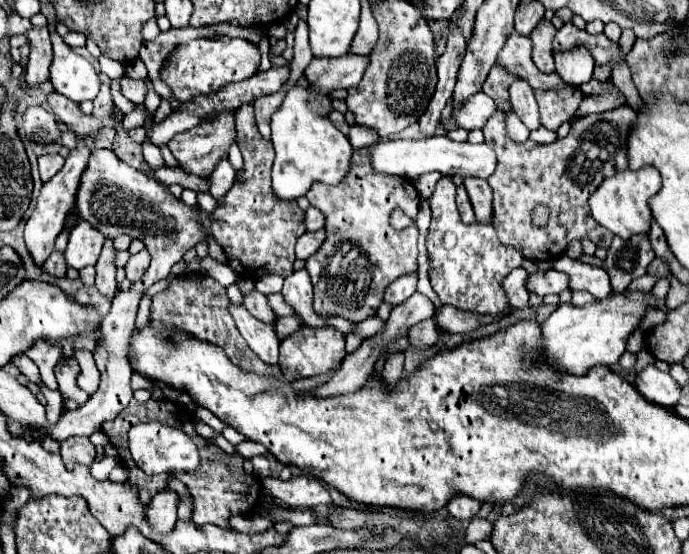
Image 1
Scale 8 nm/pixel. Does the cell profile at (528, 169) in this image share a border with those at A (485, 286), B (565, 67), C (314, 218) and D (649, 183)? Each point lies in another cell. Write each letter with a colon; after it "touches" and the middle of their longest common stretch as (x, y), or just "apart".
A: touches (507, 245)
B: apart
C: apart
D: touches (592, 194)

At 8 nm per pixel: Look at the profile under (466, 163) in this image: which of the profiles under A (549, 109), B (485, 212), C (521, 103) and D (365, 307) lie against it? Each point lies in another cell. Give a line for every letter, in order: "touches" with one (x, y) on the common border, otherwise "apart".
A: apart
B: touches (475, 177)
C: apart
D: touches (381, 171)

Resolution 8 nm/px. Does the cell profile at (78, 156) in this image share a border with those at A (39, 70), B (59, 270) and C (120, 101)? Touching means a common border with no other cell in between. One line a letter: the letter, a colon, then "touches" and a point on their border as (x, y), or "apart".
A: apart
B: touches (46, 259)
C: apart

